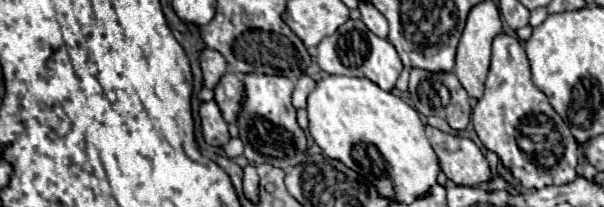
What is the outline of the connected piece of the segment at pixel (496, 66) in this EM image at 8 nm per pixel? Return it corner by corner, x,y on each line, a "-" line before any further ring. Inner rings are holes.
499,33
493,39
493,55
491,55
489,75
485,81
485,95
477,101
477,105
471,113
471,121
475,125
475,131
481,139
481,143
501,157
503,165
513,173
513,177
525,189
543,189
547,183
565,185
565,183
575,181
575,177
577,177
576,167
580,157
577,141
571,135
569,127
563,123
563,119
561,117
555,119
551,113
555,113
555,110
547,103
547,97
531,81
529,61
527,61
523,45
519,43
517,37
-
539,113
543,113
543,115
549,113
547,115
549,121
543,127
545,133
539,139
539,149
531,157
527,157
527,155
523,155
523,151
515,139
517,123
521,117
-
559,155
562,155
560,159
-
557,159
559,159
559,163
557,163

